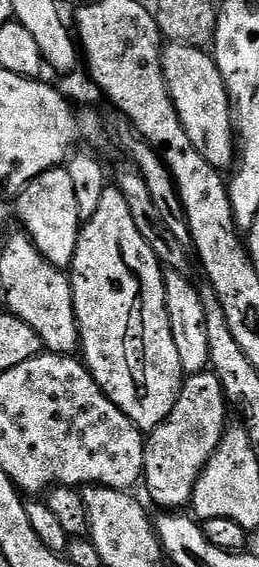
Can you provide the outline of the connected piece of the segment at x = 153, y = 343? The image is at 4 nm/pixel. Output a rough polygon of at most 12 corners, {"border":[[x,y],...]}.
{"border":[[117,188],[69,267],[81,361],[143,432],[185,381],[164,273]]}

